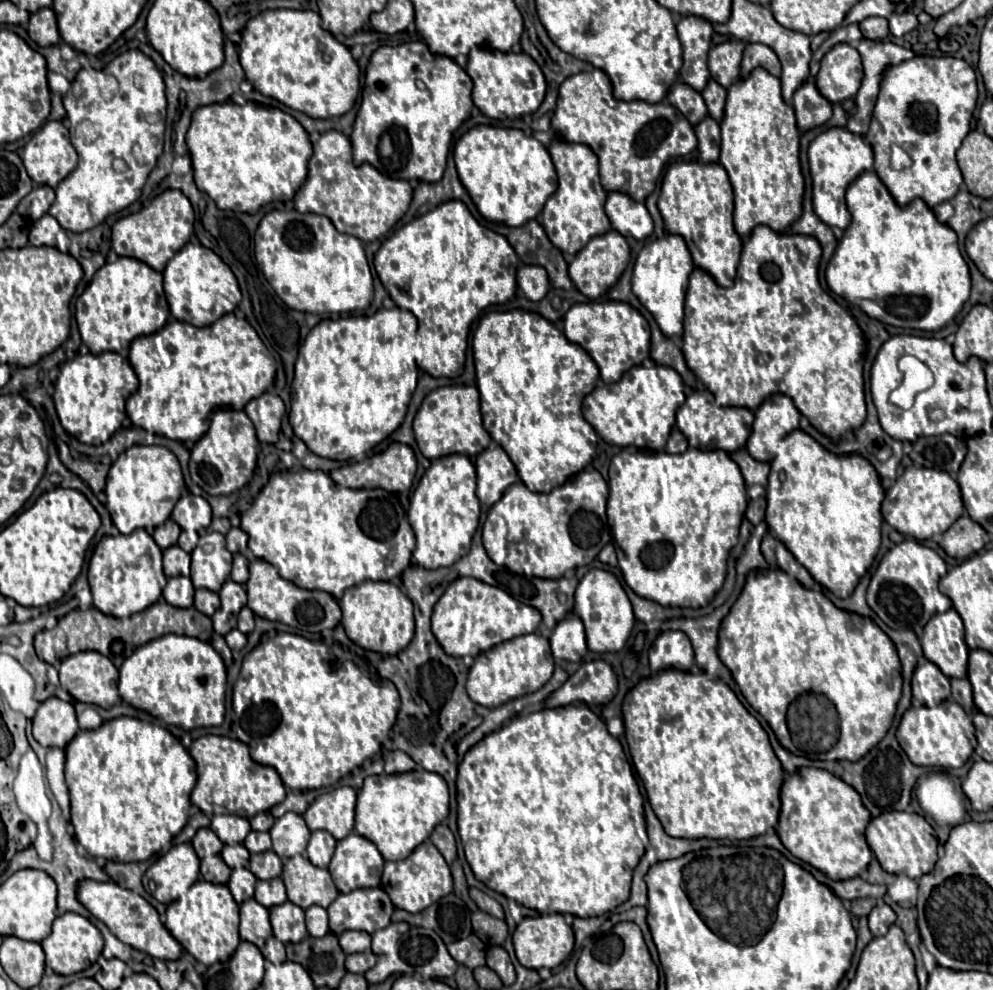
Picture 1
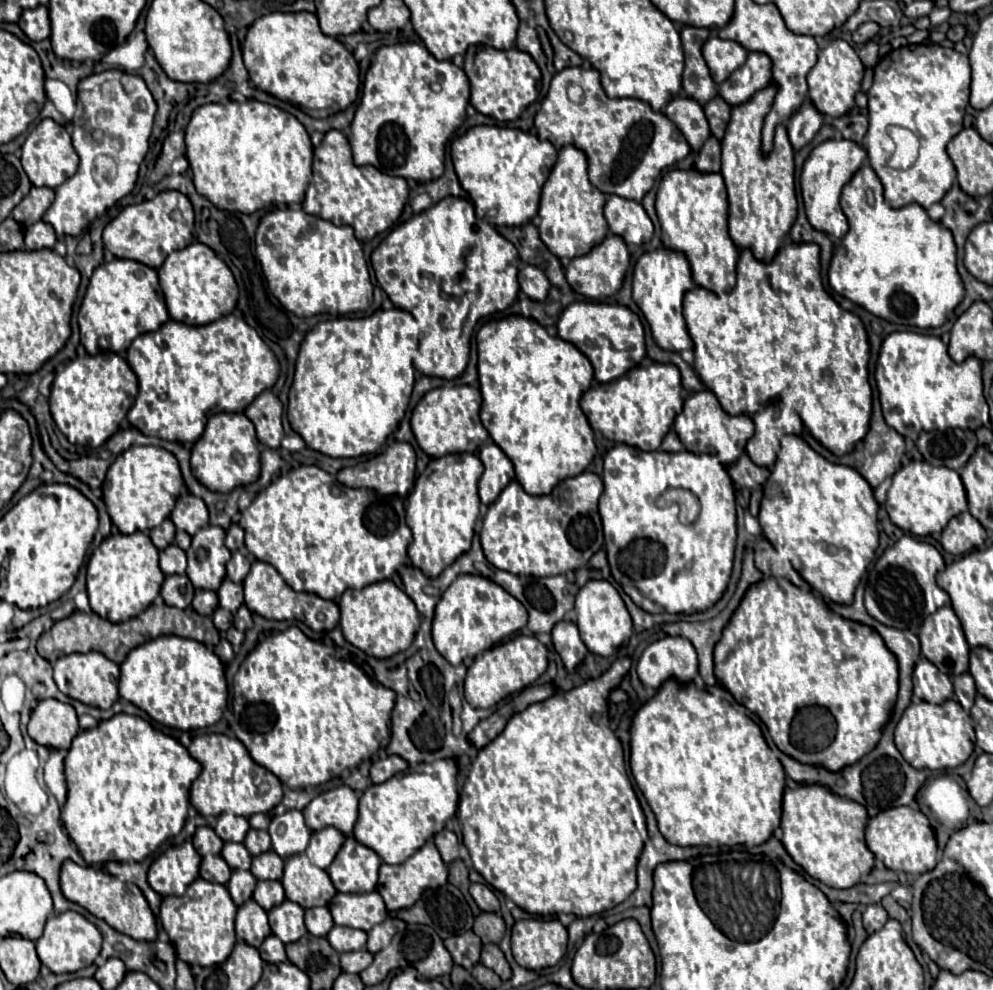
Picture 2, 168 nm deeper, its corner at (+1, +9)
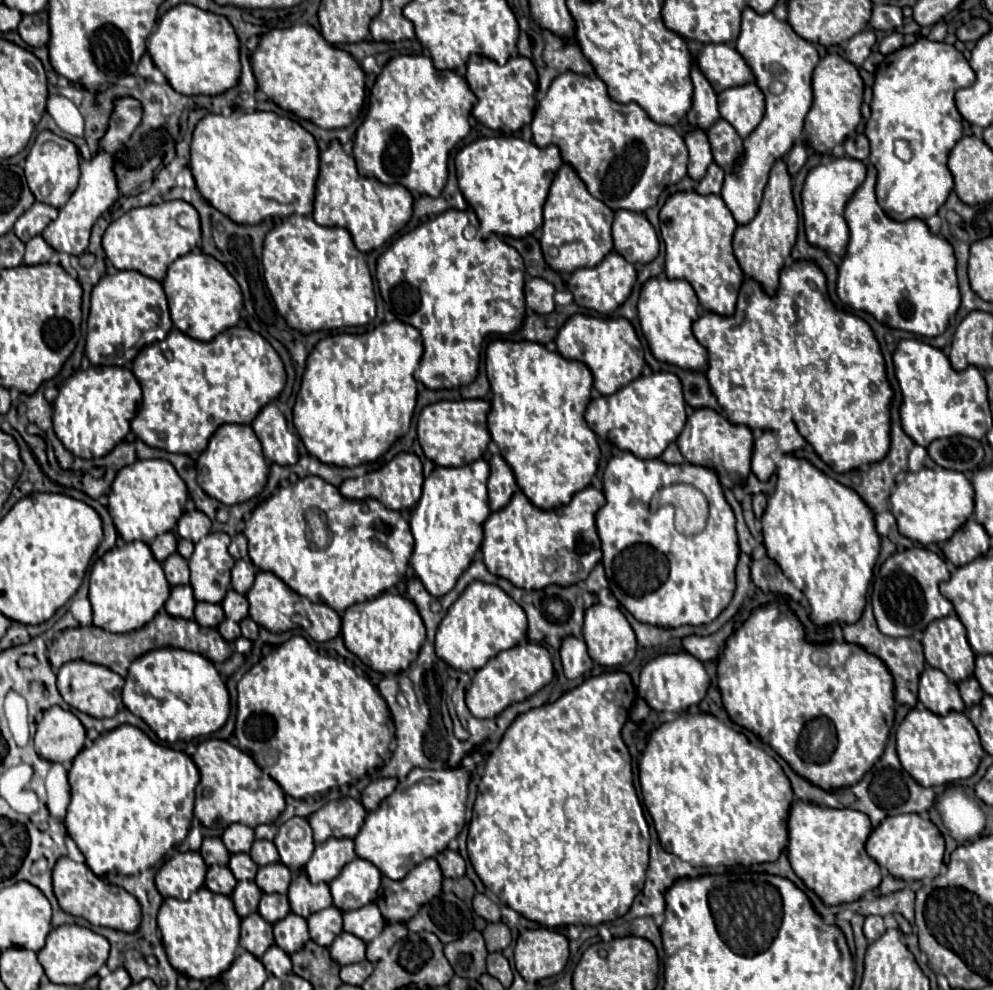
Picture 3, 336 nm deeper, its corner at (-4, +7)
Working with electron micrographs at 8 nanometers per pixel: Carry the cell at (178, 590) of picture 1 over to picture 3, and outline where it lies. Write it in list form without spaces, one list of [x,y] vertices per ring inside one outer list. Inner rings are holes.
[[[176,586],[170,592],[170,598],[166,600],[166,610],[174,618],[186,618],[190,620],[194,616],[196,598],[192,596],[192,586]]]

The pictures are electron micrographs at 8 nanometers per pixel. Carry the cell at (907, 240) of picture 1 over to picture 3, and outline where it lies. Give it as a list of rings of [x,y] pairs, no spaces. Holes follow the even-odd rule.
[[[868,164],[866,180],[854,192],[852,200],[848,200],[844,218],[850,226],[850,242],[846,258],[838,268],[838,298],[854,310],[870,312],[878,322],[890,328],[900,328],[928,338],[940,336],[946,330],[950,316],[954,316],[960,308],[956,256],[952,244],[944,240],[944,236],[934,234],[920,218],[910,218],[906,222],[888,218],[876,200],[876,168],[872,164]]]

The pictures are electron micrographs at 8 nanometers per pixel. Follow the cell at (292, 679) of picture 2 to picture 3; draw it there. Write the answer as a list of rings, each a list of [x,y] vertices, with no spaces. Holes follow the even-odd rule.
[[[292,636],[254,664],[238,682],[234,734],[240,742],[240,750],[248,752],[286,794],[292,798],[306,798],[324,794],[336,786],[352,784],[372,768],[382,766],[384,758],[390,754],[394,724],[386,700],[368,680],[360,678],[346,662],[312,650],[304,636]]]

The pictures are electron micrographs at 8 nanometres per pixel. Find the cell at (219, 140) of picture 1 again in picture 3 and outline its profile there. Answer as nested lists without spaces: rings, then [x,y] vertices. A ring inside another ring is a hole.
[[[242,112],[230,116],[206,114],[194,128],[190,146],[190,170],[198,192],[224,216],[236,224],[258,224],[266,218],[312,214],[314,184],[318,178],[318,146],[314,136],[296,120],[278,116],[276,112]]]

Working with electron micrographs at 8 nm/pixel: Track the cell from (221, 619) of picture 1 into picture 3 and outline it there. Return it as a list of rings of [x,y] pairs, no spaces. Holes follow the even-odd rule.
[[[226,618],[226,620],[218,626],[218,632],[220,632],[220,634],[224,636],[224,640],[228,640],[228,642],[240,638],[240,626],[238,626],[238,622],[234,622],[234,620],[230,620],[230,618]]]

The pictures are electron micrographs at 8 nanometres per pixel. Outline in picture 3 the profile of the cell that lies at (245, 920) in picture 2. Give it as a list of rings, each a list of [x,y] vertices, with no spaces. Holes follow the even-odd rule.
[[[258,912],[252,916],[242,918],[242,932],[240,932],[240,946],[260,958],[270,946],[274,944],[272,924],[266,922]]]

